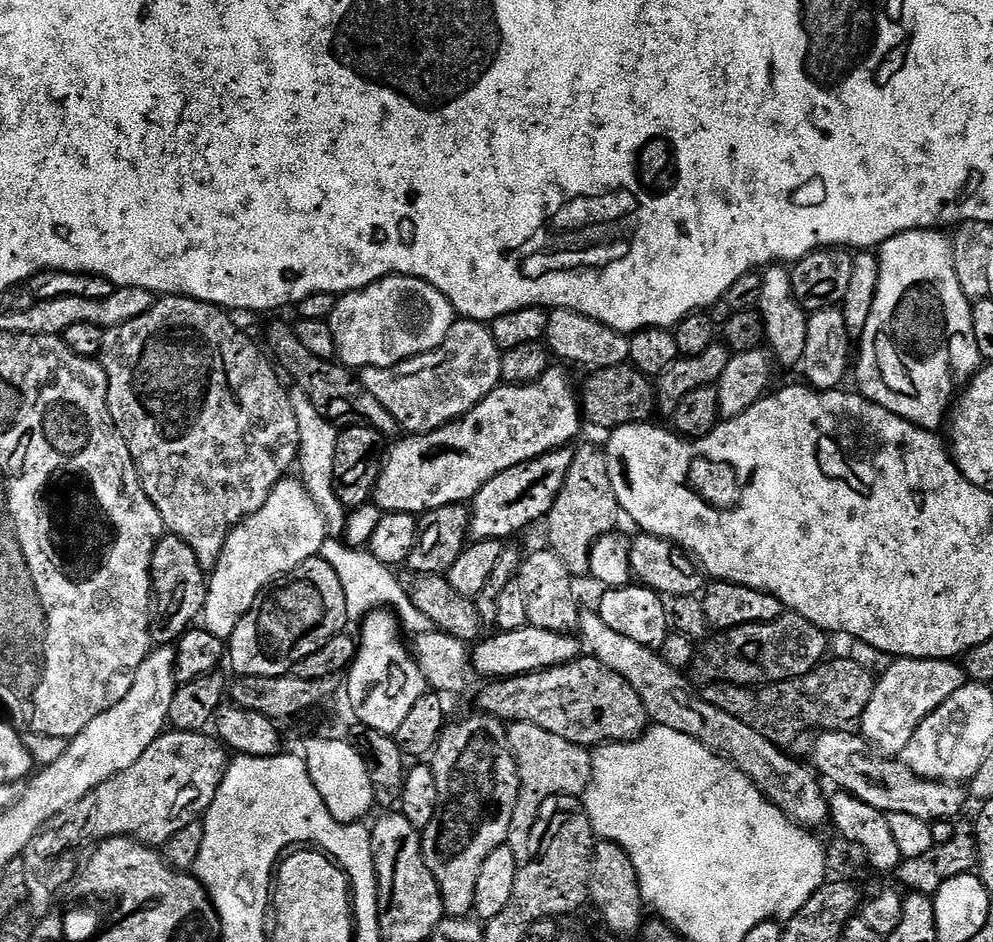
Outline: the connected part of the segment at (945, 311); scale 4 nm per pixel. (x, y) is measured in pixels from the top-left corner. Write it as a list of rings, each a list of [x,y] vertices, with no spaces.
[[[913,230],[898,234],[894,238],[890,238],[886,243],[879,245],[878,259],[880,261],[880,277],[878,278],[878,290],[874,298],[872,313],[858,340],[858,356],[860,352],[860,361],[857,364],[855,361],[854,364],[854,376],[856,372],[856,380],[860,383],[860,388],[858,387],[859,395],[878,406],[882,406],[886,410],[890,410],[894,414],[898,414],[903,420],[908,420],[911,424],[917,424],[918,427],[929,430],[939,429],[938,426],[943,420],[945,423],[946,417],[950,412],[950,405],[954,400],[952,391],[955,390],[956,379],[960,376],[959,362],[950,353],[940,352],[940,347],[943,344],[968,344],[968,346],[972,346],[976,342],[972,333],[972,304],[970,303],[969,297],[965,296],[962,286],[958,282],[956,271],[954,270],[954,258],[952,257],[953,245],[950,243],[949,237],[947,240],[943,236],[944,234],[940,230]]]

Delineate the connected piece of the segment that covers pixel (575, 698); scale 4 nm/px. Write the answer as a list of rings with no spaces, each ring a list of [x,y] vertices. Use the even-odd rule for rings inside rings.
[[[579,658],[523,676],[497,679],[481,694],[479,711],[505,722],[530,722],[589,750],[602,744],[639,740],[650,727],[642,698],[638,698],[634,686],[630,686],[622,674],[610,670],[610,666],[600,660],[587,659]]]

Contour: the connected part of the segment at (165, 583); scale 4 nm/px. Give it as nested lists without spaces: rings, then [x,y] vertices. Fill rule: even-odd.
[[[165,534],[162,539],[158,542],[158,546],[154,550],[154,558],[152,559],[152,594],[154,597],[154,612],[157,617],[160,616],[164,619],[164,624],[160,624],[160,622],[153,623],[152,625],[152,643],[156,646],[172,646],[180,640],[180,638],[184,635],[185,632],[188,631],[189,628],[193,627],[203,617],[204,615],[204,607],[206,606],[206,598],[208,597],[208,582],[209,577],[206,575],[206,569],[201,566],[198,562],[198,558],[194,554],[194,550],[191,546],[186,543],[182,538],[178,538],[177,536],[171,534]]]

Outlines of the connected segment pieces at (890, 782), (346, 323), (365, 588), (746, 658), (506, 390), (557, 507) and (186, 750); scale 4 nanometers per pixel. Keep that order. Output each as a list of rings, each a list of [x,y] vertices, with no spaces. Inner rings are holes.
[[[845,730],[842,732],[821,732],[816,740],[816,764],[814,768],[825,781],[833,780],[842,792],[874,806],[885,814],[914,814],[923,820],[937,822],[947,816],[956,816],[964,808],[964,792],[960,784],[947,784],[944,780],[923,780],[910,770],[903,759],[887,760],[885,753],[873,750],[868,740],[860,734]]]
[[[393,274],[384,280],[376,280],[357,292],[345,292],[337,300],[340,301],[333,306],[332,317],[328,316],[326,321],[333,332],[339,363],[353,370],[392,368],[404,360],[439,348],[448,339],[450,330],[458,319],[458,313],[446,294],[439,292],[428,280],[419,280],[413,276]]]
[[[330,536],[320,547],[319,559],[333,566],[338,574],[339,582],[342,583],[343,593],[346,594],[347,614],[351,621],[361,621],[369,613],[379,611],[381,608],[393,610],[397,615],[401,627],[412,636],[437,631],[437,626],[426,614],[422,614],[408,596],[407,587],[400,582],[395,572],[389,565],[379,562],[374,558],[371,551],[355,549],[342,541],[339,537]]]
[[[785,611],[774,622],[747,624],[713,635],[703,645],[705,648],[699,649],[694,668],[705,676],[705,681],[714,684],[777,684],[810,674],[820,664],[825,663],[829,655],[828,640],[829,633],[823,628],[802,618],[797,612]]]
[[[560,366],[549,367],[544,375],[537,378],[536,381],[528,384],[507,384],[497,386],[496,389],[484,399],[481,404],[475,404],[464,417],[459,420],[452,421],[451,424],[443,424],[438,430],[433,432],[422,432],[419,434],[408,434],[403,438],[397,439],[396,445],[389,447],[386,452],[384,467],[380,470],[380,476],[374,482],[376,488],[376,497],[374,503],[380,508],[382,513],[390,512],[410,512],[413,514],[423,514],[431,512],[433,508],[441,508],[442,506],[450,506],[451,504],[464,504],[471,501],[473,496],[477,496],[482,490],[482,486],[486,486],[490,482],[490,478],[494,478],[498,474],[502,474],[506,470],[510,470],[519,464],[525,464],[528,460],[533,460],[539,456],[545,456],[547,452],[555,452],[556,449],[571,445],[572,439],[580,432],[580,424],[582,425],[582,404],[578,399],[578,392],[572,389],[572,384],[568,381],[568,376],[562,369],[556,368]]]
[[[576,448],[572,465],[566,474],[566,482],[556,495],[554,506],[548,512],[548,540],[551,551],[562,558],[562,562],[573,577],[587,577],[591,573],[590,554],[594,542],[617,527],[618,505],[614,486],[608,473],[608,458],[596,448]]]
[[[165,731],[146,750],[146,754],[142,754],[142,758],[138,758],[138,762],[130,766],[130,770],[122,770],[114,778],[102,782],[102,786],[98,786],[90,795],[82,798],[82,802],[78,802],[62,815],[55,816],[50,827],[30,842],[22,857],[32,911],[37,914],[47,913],[53,907],[52,899],[75,881],[78,865],[81,863],[80,851],[83,848],[91,849],[95,845],[103,844],[105,840],[112,840],[115,836],[130,836],[142,844],[162,846],[171,836],[178,834],[182,826],[197,823],[214,802],[230,763],[229,753],[211,735],[209,736],[203,731]]]

